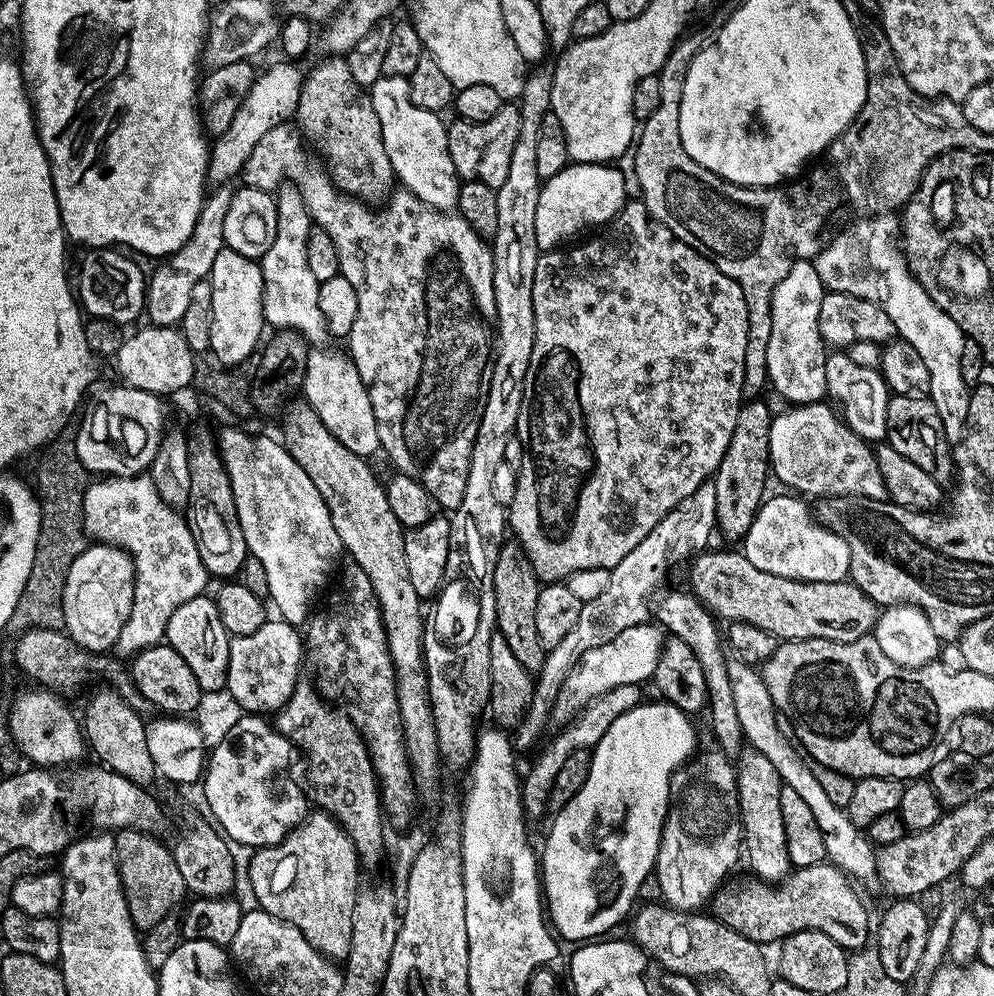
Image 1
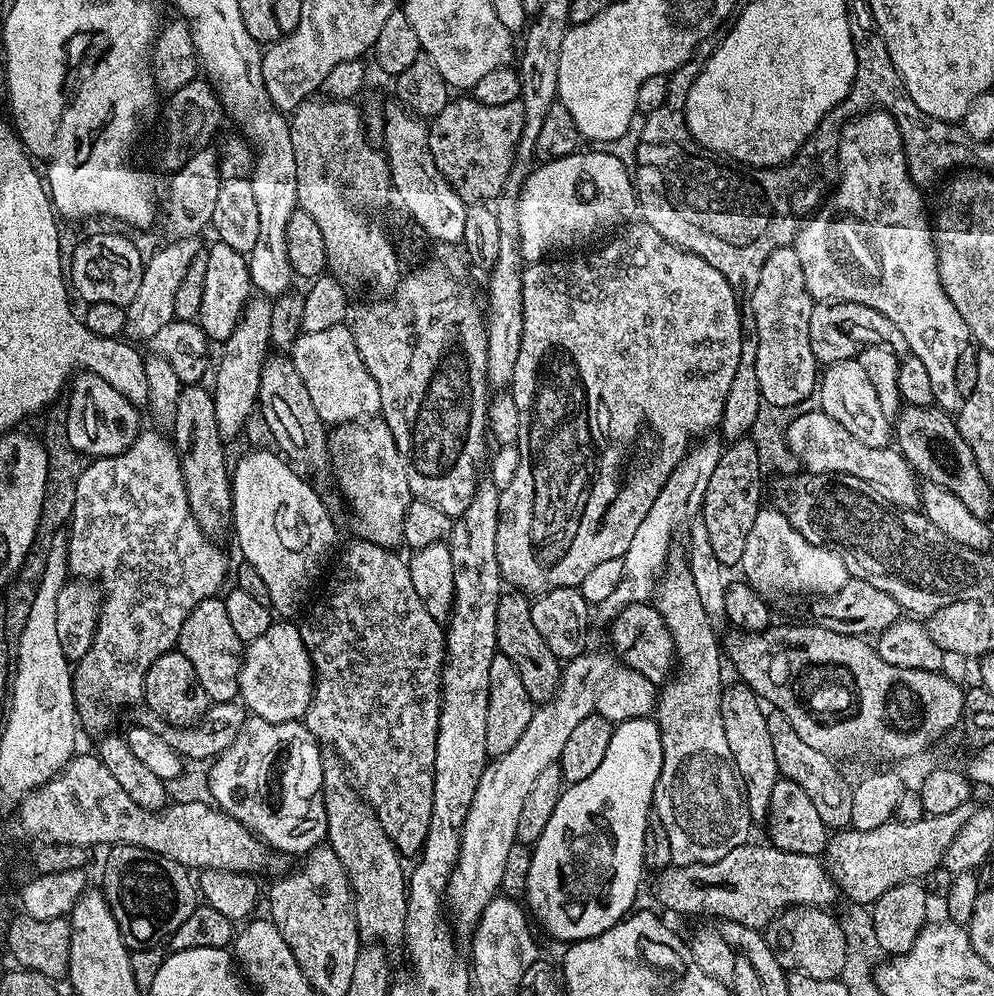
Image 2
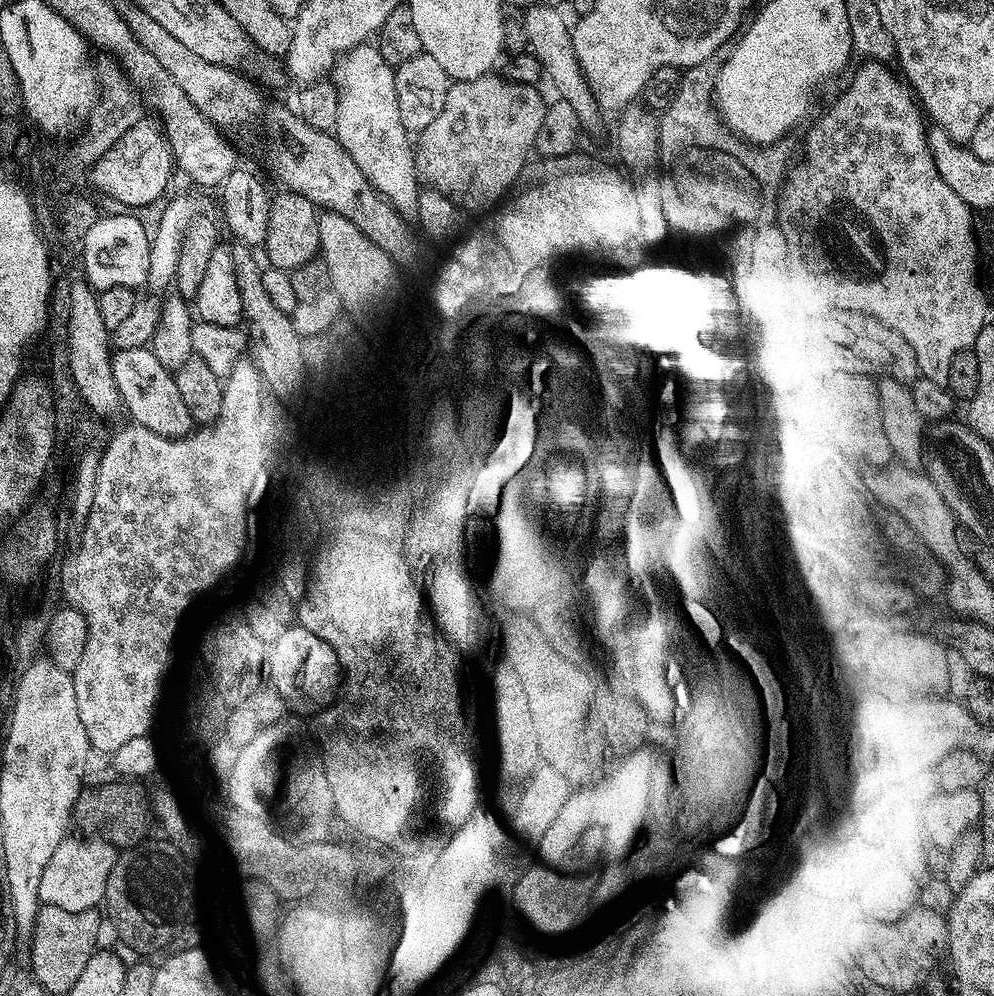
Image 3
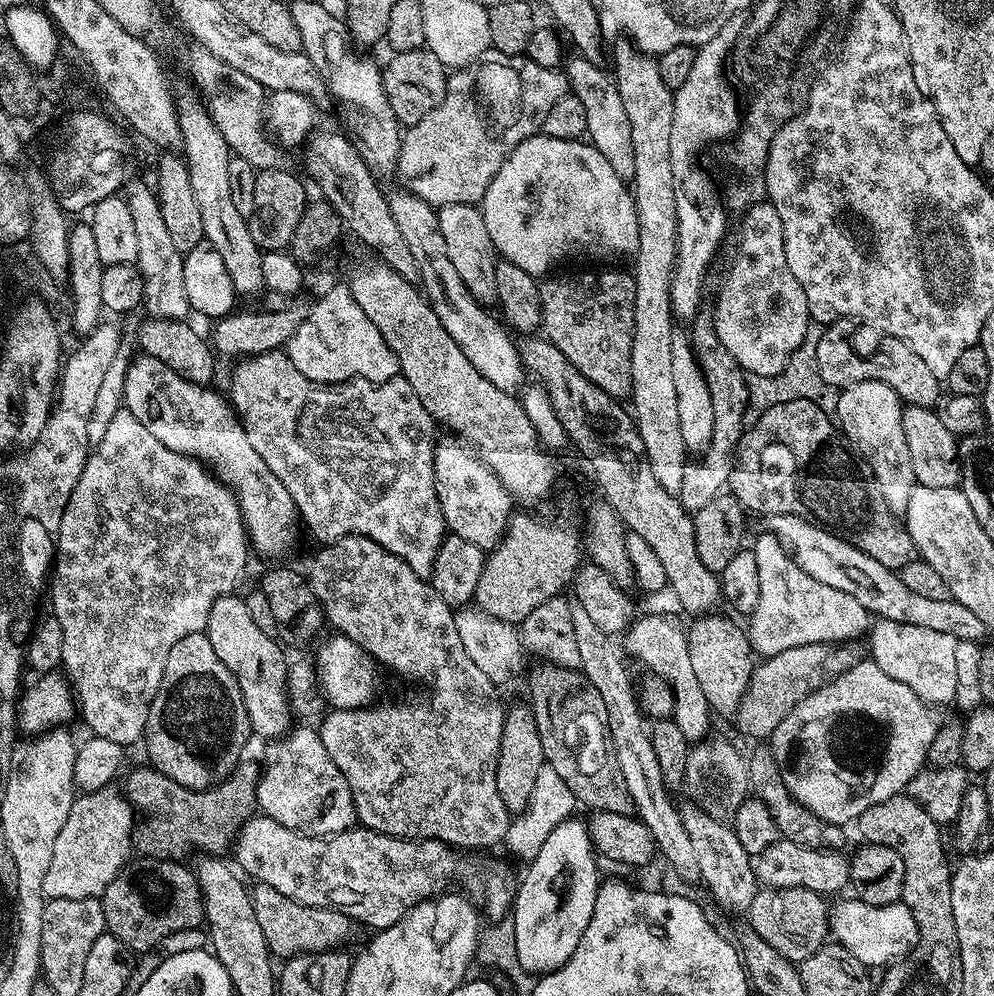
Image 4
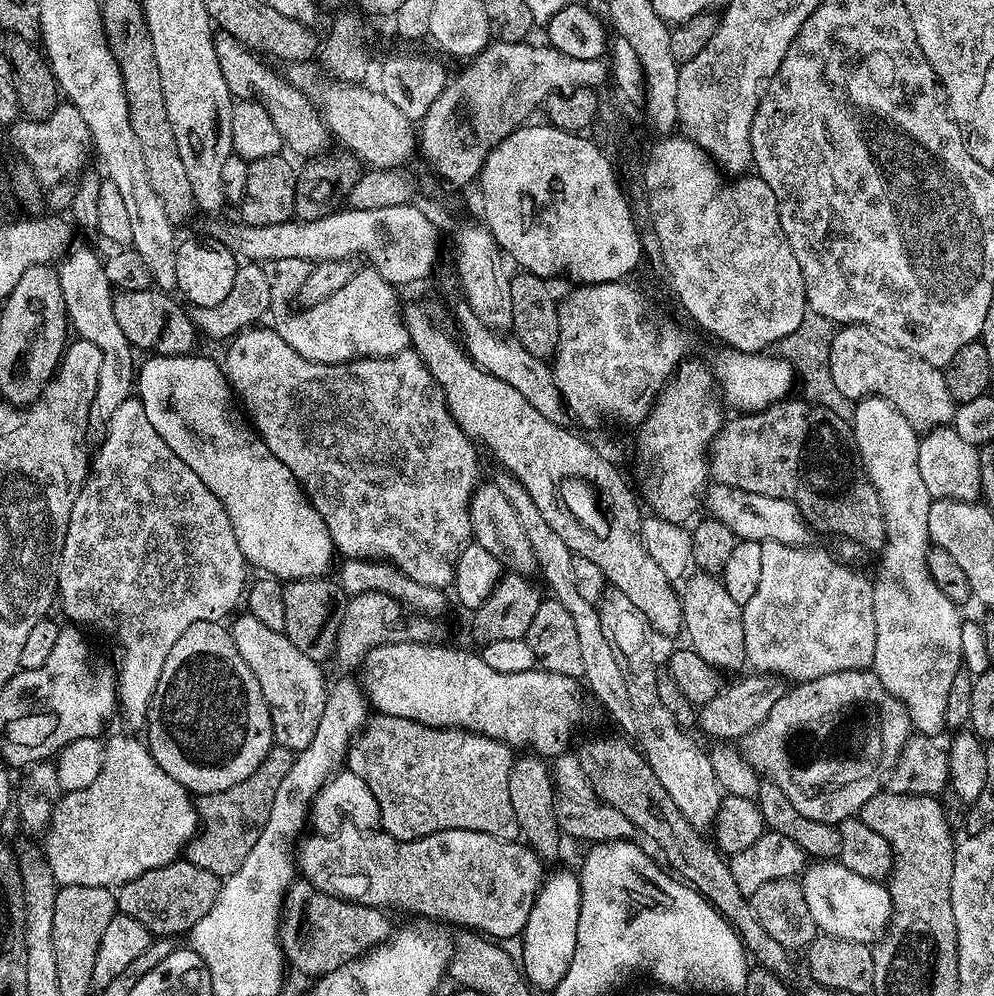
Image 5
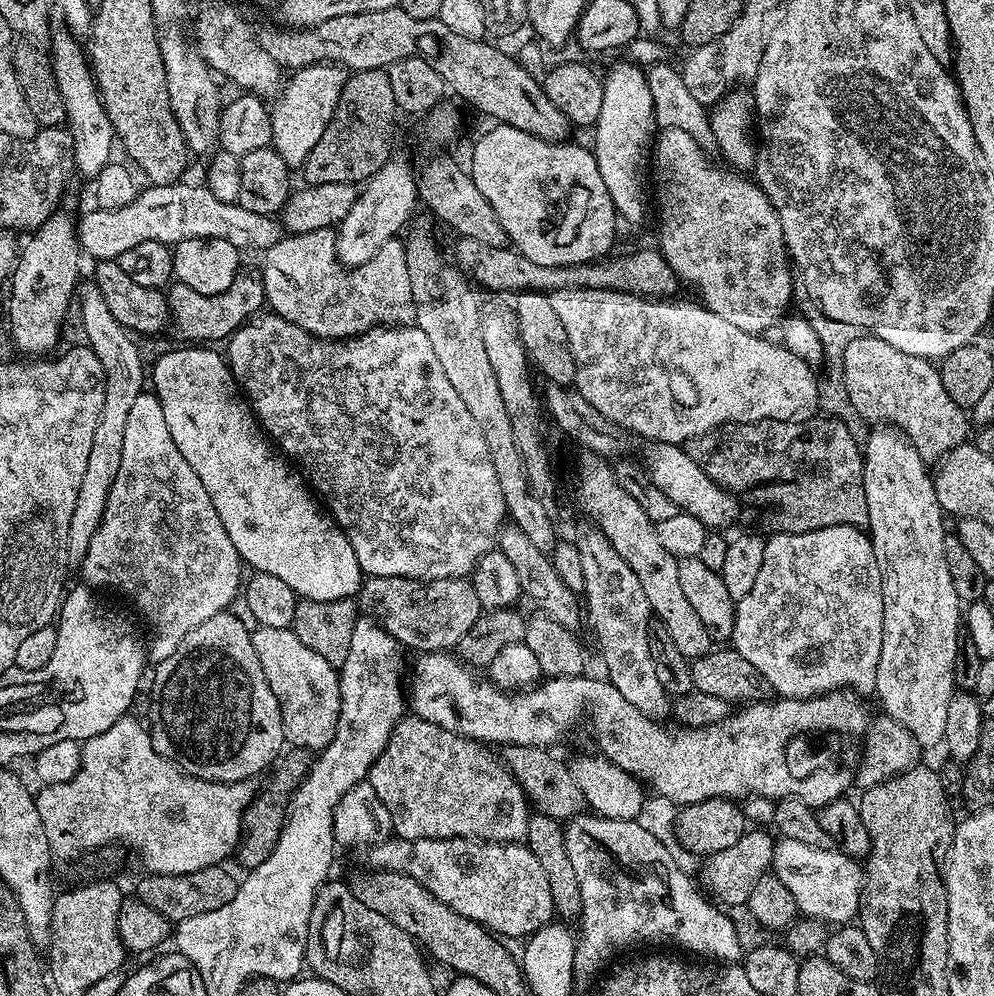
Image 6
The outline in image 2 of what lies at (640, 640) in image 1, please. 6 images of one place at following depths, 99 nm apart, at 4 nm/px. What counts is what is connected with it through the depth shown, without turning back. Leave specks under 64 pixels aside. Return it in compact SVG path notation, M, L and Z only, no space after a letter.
M585 651L584 654L576 656L575 659L567 661L551 699L543 701L533 709L530 723L526 726L526 731L522 734L522 737L518 738L518 742L514 744L513 749L508 750L502 756L491 759L483 770L482 778L479 779L478 788L475 790L474 799L470 804L470 810L467 811L458 862L454 866L452 877L448 883L446 904L450 909L450 920L454 925L454 932L457 937L471 937L472 933L476 931L486 906L490 906L490 902L501 891L500 883L503 882L504 875L508 872L508 859L512 856L512 847L517 847L518 844L516 839L518 817L522 814L526 797L532 790L534 782L544 769L559 761L567 739L573 734L578 724L584 718L593 715L597 709L596 700L613 673L614 666L612 666L612 660L608 655L592 651Z

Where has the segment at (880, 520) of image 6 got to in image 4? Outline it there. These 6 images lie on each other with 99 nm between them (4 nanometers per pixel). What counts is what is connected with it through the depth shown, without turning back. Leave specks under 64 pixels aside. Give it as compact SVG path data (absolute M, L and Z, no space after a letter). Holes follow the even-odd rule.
M863 380L839 389L835 419L841 432L847 436L870 470L876 475L886 506L897 514L903 514L910 502L912 489L916 487L914 465L910 463L910 446L906 446L906 430L902 428L904 408L900 396L886 382ZM877 619L871 625L872 652L870 658L890 678L898 678L898 682L906 682L918 698L922 698L930 706L948 704L955 698L960 688L958 669L954 663L954 646L956 637L944 634L942 630L930 630L926 626L910 626L894 620Z

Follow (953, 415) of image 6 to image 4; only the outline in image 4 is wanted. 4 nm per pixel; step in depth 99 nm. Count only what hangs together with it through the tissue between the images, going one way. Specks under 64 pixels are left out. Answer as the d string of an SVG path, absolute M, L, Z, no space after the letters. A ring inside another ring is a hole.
M837 318L819 333L817 342L818 370L822 378L837 390L857 384L863 380L877 380L886 382L900 396L905 405L917 404L923 408L932 408L941 399L942 382L934 378L930 366L910 350L906 342L887 334L873 342L872 348L856 348L864 340L859 332L857 321L852 318ZM941 388L941 392L940 392Z

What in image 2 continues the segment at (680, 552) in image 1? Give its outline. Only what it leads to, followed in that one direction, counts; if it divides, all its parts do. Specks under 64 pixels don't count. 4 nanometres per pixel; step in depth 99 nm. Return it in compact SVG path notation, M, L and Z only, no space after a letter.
M707 437L701 444L695 445L684 457L683 462L675 468L663 490L659 492L658 498L654 500L649 513L638 526L638 531L634 533L633 541L627 548L627 554L622 558L624 562L622 582L610 598L606 598L606 602L598 605L598 612L602 615L612 618L623 608L647 603L653 599L660 575L665 571L672 554L670 548L674 534L680 528L691 525L694 519L701 515L706 488L715 467L718 466L718 458L721 457L723 449L717 437Z

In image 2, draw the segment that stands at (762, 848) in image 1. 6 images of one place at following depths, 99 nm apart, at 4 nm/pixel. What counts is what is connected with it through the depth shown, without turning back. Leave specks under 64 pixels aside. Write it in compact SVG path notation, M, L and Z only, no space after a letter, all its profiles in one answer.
M739 687L727 689L721 702L722 721L727 741L730 742L730 748L733 750L734 761L744 779L745 798L748 800L749 813L753 821L767 821L770 816L774 786L782 779L780 767L774 758L774 742L770 742L770 726L765 705L751 688Z

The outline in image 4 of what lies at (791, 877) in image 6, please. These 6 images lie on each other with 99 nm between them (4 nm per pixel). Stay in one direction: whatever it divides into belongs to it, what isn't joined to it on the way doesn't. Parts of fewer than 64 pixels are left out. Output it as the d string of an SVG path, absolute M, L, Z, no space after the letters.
M855 898L840 900L836 905L831 905L828 926L831 939L850 950L858 962L868 965L872 970L883 969L907 957L904 955L907 952L909 955L910 950L920 943L920 931L914 922L914 914L903 902L874 906Z

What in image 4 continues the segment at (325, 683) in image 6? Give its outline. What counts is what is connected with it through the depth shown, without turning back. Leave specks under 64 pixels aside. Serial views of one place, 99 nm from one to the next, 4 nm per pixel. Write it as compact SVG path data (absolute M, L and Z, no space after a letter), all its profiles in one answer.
M239 595L220 596L210 610L206 634L214 652L238 682L242 698L246 702L252 732L265 736L265 741L274 741L287 736L294 724L294 713L288 698L288 670L283 647L272 641L273 637L261 630L258 622L250 618L250 610Z

